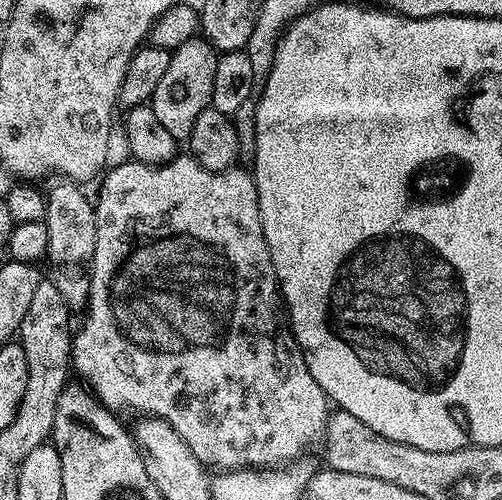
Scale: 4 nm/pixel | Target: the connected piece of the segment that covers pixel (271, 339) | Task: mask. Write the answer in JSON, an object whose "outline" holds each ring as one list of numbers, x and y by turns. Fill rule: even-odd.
{"outline":[[177,155,162,165,127,160,121,165,113,164,103,174,105,177,100,185,100,198,95,198,94,201,96,234,92,263,88,271,88,314,85,315,84,322,78,325,72,339,70,365,75,376,77,373,96,392,95,400,105,409,133,409,136,413,148,413,144,415,149,418,165,421,209,470,276,471,288,467,284,465,298,460,303,453,310,452,316,444,319,446,325,440,330,402,322,387,318,387,314,375,310,375,304,352,300,350,300,344,288,323,284,298,280,296,280,285,276,282,274,263,270,259,270,247,262,231,255,177,244,167,224,169,220,173,210,171,191,155]]}

